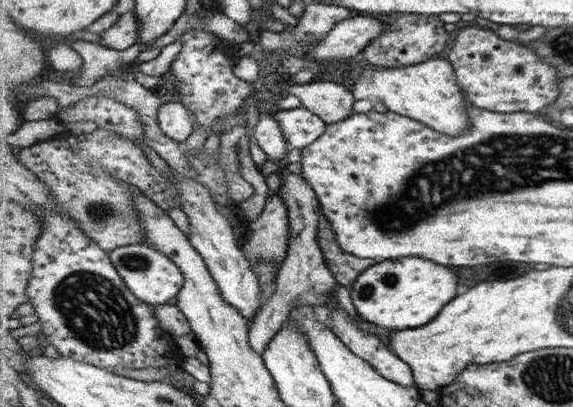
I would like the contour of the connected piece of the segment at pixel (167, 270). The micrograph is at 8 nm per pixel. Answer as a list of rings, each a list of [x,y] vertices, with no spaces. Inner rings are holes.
[[[146,243],[127,245],[115,249],[110,254],[114,265],[117,265],[118,271],[130,289],[133,289],[139,298],[146,301],[146,304],[152,306],[169,304],[172,299],[181,295],[186,283],[186,276],[181,266],[173,258],[158,251],[152,245]]]

